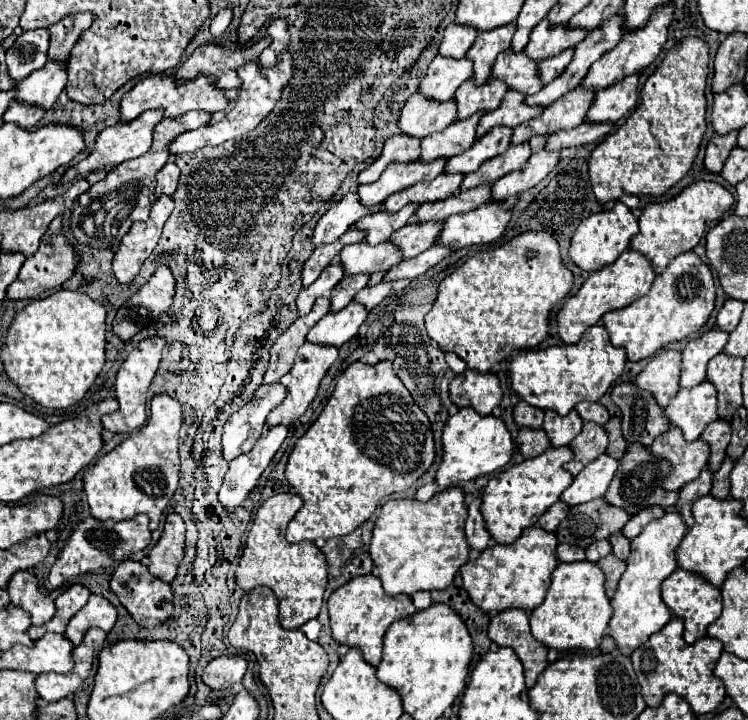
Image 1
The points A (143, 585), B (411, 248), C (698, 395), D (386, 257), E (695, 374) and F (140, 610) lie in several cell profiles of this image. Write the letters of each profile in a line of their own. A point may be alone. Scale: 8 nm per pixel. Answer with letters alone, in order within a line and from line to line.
A F
B
C
D
E

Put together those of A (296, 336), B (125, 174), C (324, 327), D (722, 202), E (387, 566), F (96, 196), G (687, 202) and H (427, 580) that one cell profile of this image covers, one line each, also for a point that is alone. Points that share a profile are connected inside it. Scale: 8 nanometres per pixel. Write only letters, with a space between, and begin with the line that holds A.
A
B F
C
D G
E H

